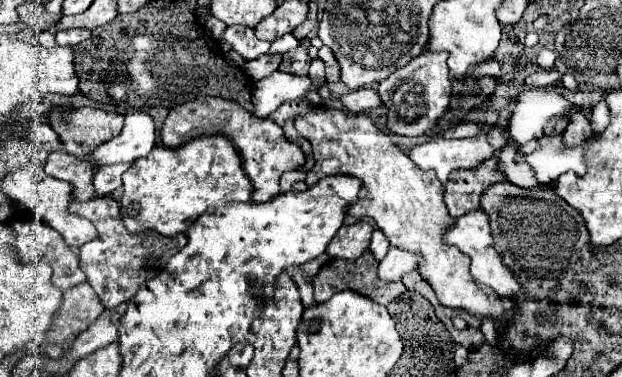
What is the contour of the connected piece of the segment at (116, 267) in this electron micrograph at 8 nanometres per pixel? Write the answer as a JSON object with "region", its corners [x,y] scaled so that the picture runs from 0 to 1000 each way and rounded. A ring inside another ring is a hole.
{"region":[[[153,523],[146,533],[114,533],[111,560],[143,581],[156,602],[156,629],[127,658],[127,703],[130,719],[140,729],[143,756],[150,761],[150,772],[156,777],[156,788],[172,820],[182,820],[191,804],[214,793],[227,751],[233,751],[233,708],[265,698],[297,650],[297,629],[291,623],[265,629],[246,613],[207,618],[198,602],[198,586],[191,576],[191,538],[182,523]]]}

